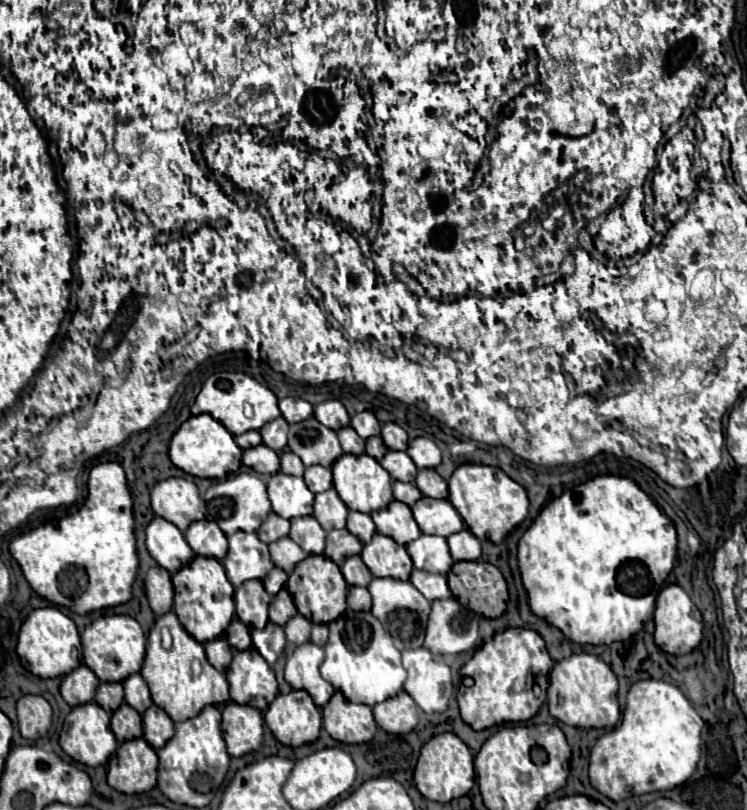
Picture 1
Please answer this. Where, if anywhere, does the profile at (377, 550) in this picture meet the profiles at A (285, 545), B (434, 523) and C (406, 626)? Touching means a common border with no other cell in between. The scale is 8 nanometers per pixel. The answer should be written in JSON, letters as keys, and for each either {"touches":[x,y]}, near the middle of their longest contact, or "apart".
{"A":"apart","B":"apart","C":{"touches":[392,578]}}

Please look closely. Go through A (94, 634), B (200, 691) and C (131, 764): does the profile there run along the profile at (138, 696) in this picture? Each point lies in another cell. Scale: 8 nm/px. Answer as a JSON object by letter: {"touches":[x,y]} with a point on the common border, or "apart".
{"A":{"touches":[130,675]},"B":{"touches":[148,687]},"C":"apart"}

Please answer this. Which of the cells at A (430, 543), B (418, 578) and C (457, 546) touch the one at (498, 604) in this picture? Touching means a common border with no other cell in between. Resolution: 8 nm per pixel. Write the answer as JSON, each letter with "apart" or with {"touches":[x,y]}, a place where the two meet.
{"A":{"touches":[450,568]},"B":{"touches":[448,586]},"C":{"touches":[469,560]}}

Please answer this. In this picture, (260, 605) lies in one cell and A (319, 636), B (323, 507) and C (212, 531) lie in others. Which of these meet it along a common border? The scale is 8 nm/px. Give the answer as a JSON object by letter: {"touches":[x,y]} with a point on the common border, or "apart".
{"A":"apart","B":"apart","C":"apart"}

